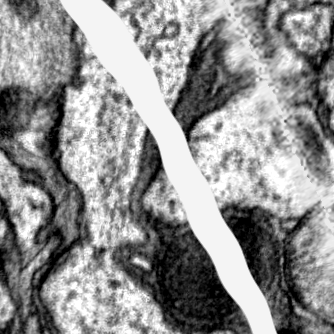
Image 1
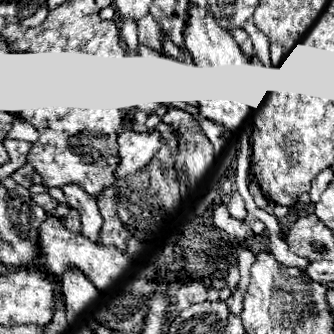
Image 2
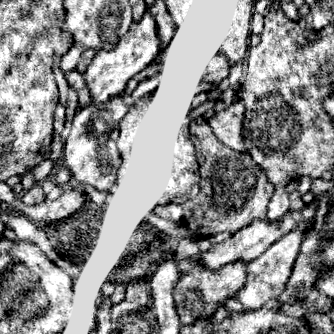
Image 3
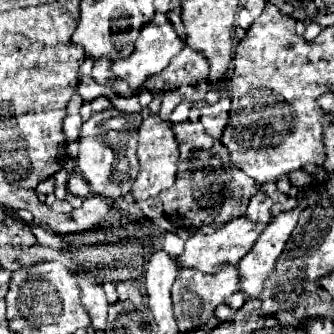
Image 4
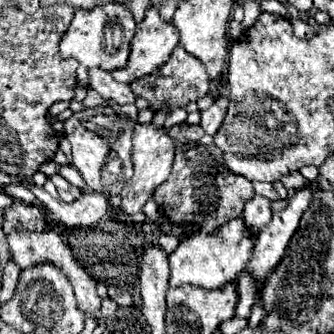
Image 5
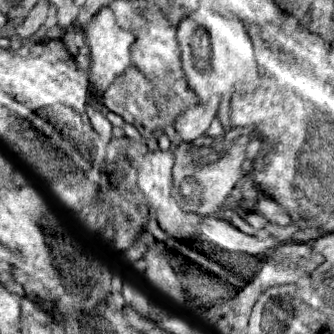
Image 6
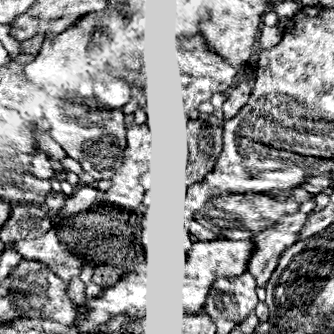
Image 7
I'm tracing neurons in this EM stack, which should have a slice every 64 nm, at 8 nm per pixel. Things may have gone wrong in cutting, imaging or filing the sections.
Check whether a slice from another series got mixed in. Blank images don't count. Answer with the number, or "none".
1

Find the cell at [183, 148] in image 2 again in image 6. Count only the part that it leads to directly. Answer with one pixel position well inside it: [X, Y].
[154, 177]

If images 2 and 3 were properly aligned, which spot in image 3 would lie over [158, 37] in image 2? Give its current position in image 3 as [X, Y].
[214, 69]

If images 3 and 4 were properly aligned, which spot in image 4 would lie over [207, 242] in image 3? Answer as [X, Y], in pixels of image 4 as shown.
[190, 235]

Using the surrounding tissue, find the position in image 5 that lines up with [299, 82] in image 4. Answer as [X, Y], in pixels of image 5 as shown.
[295, 89]

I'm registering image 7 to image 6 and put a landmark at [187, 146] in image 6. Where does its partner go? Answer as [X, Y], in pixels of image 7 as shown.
[115, 112]

